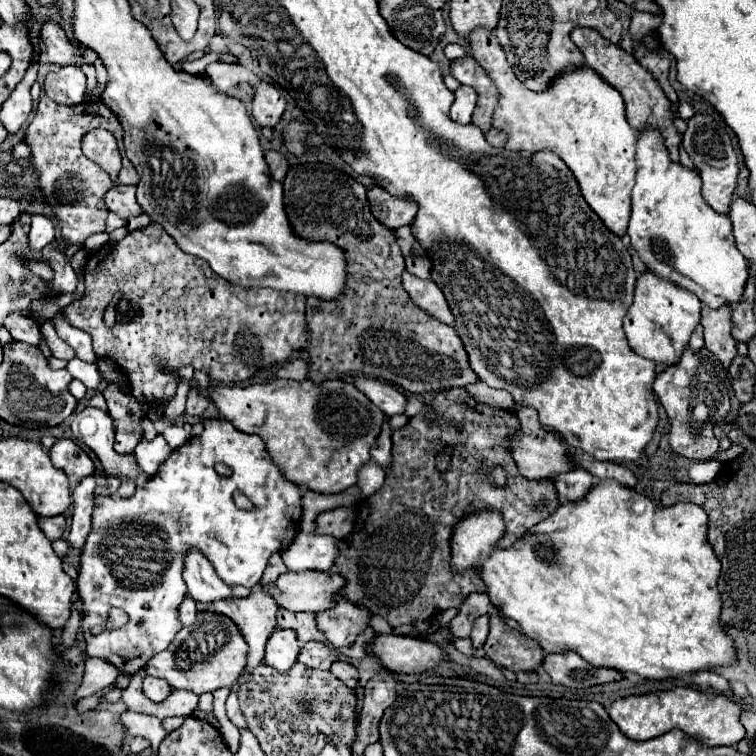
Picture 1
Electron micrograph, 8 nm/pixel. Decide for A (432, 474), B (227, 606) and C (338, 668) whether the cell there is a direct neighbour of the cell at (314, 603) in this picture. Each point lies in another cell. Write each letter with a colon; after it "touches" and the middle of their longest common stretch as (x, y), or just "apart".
A: touches (342, 576)
B: touches (270, 595)
C: apart

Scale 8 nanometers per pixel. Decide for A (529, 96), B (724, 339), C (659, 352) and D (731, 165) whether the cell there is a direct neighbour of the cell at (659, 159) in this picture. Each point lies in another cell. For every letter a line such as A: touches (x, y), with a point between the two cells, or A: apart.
A: touches (635, 181)
B: touches (718, 307)
C: touches (676, 284)
D: touches (704, 198)

